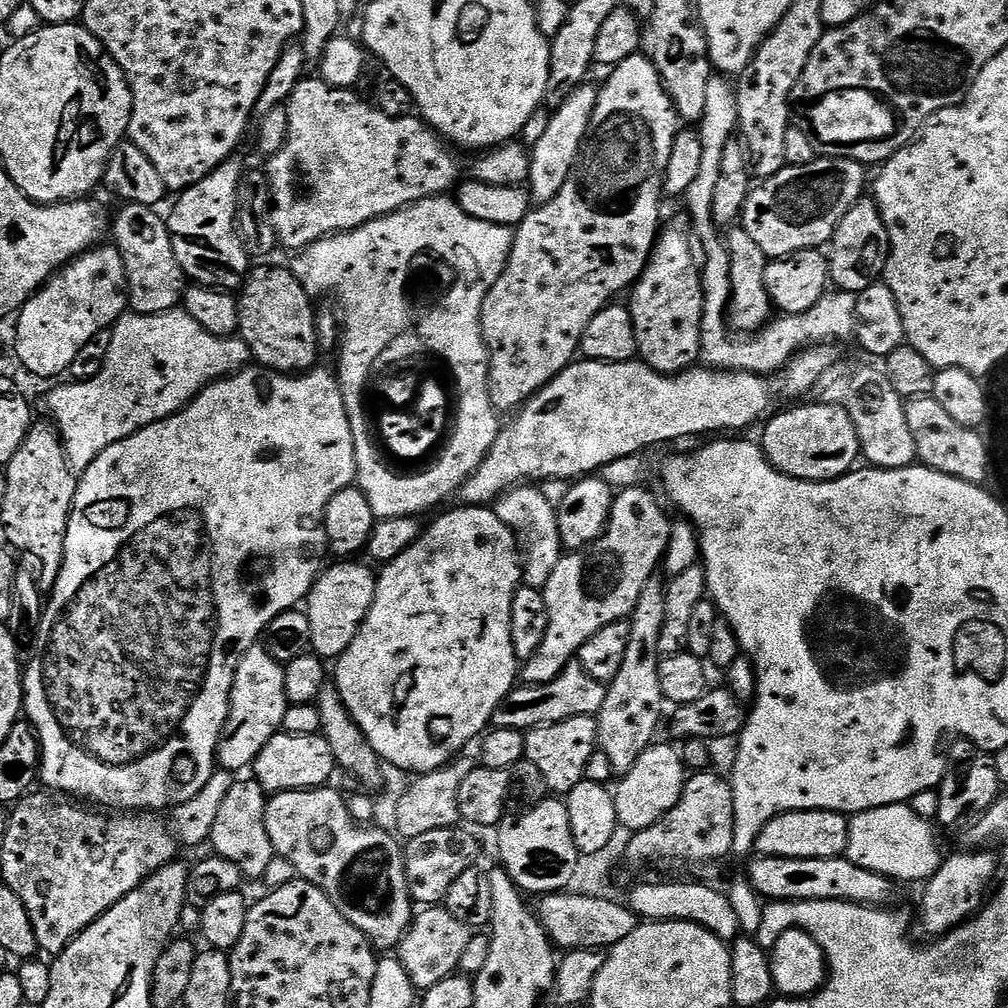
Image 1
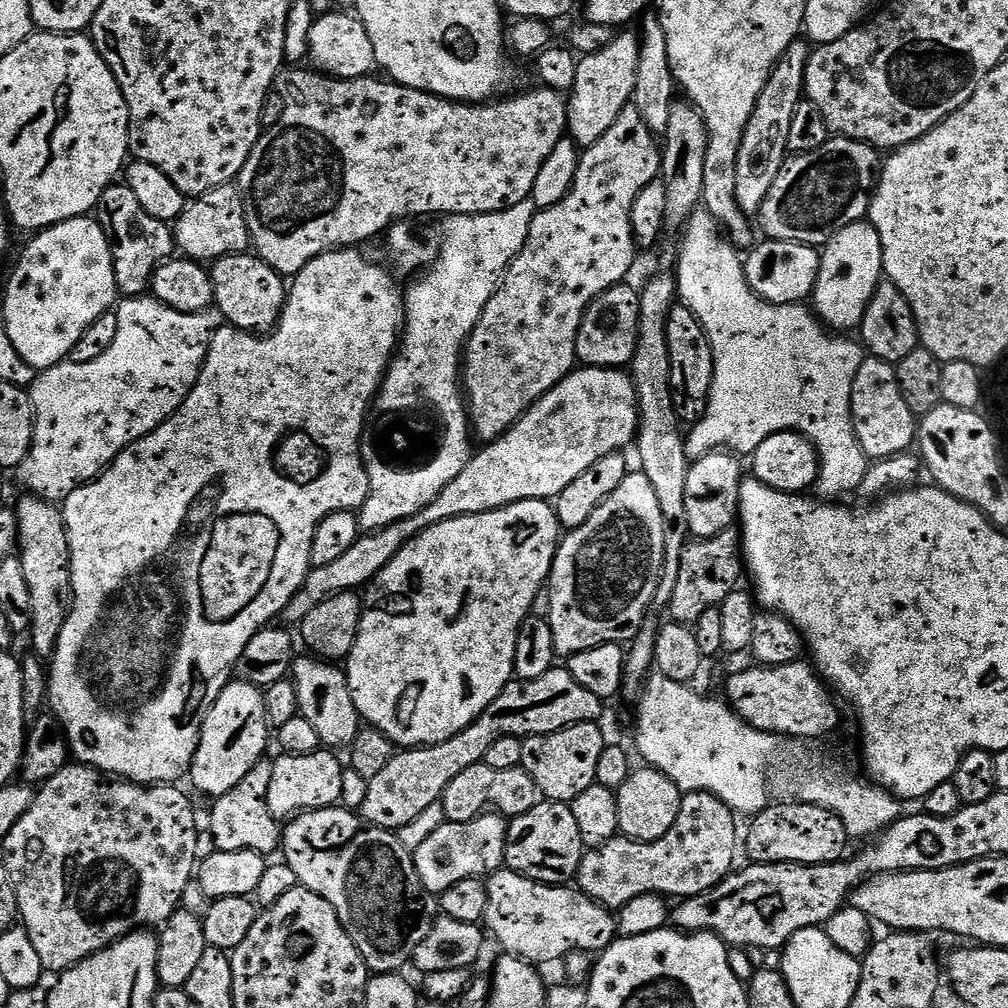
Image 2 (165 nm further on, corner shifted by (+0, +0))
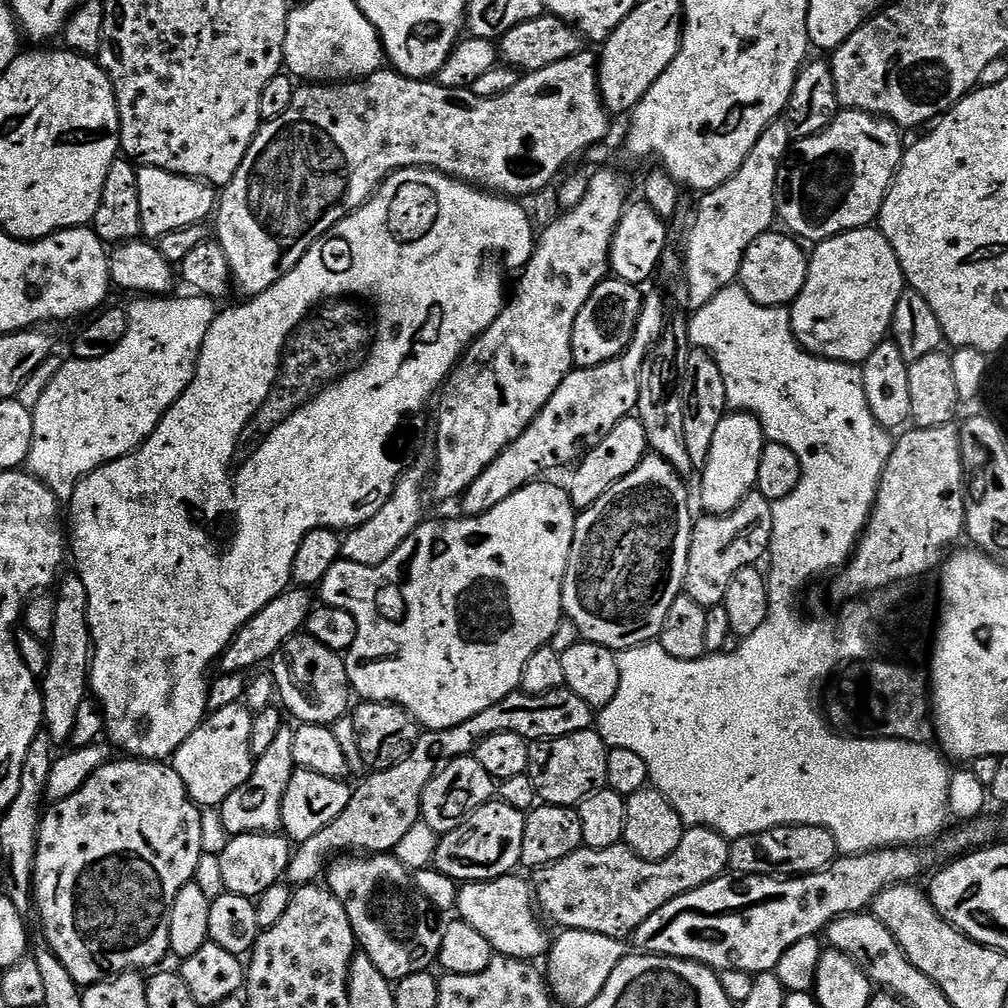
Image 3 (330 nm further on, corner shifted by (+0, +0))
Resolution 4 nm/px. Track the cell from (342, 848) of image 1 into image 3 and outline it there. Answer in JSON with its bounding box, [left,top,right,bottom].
[326,854,441,982]

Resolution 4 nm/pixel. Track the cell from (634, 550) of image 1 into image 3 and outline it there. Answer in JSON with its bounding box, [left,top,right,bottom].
[562,454,694,650]

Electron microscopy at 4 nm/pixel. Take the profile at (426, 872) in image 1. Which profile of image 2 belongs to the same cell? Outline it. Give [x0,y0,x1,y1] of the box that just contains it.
[414,810,509,894]

